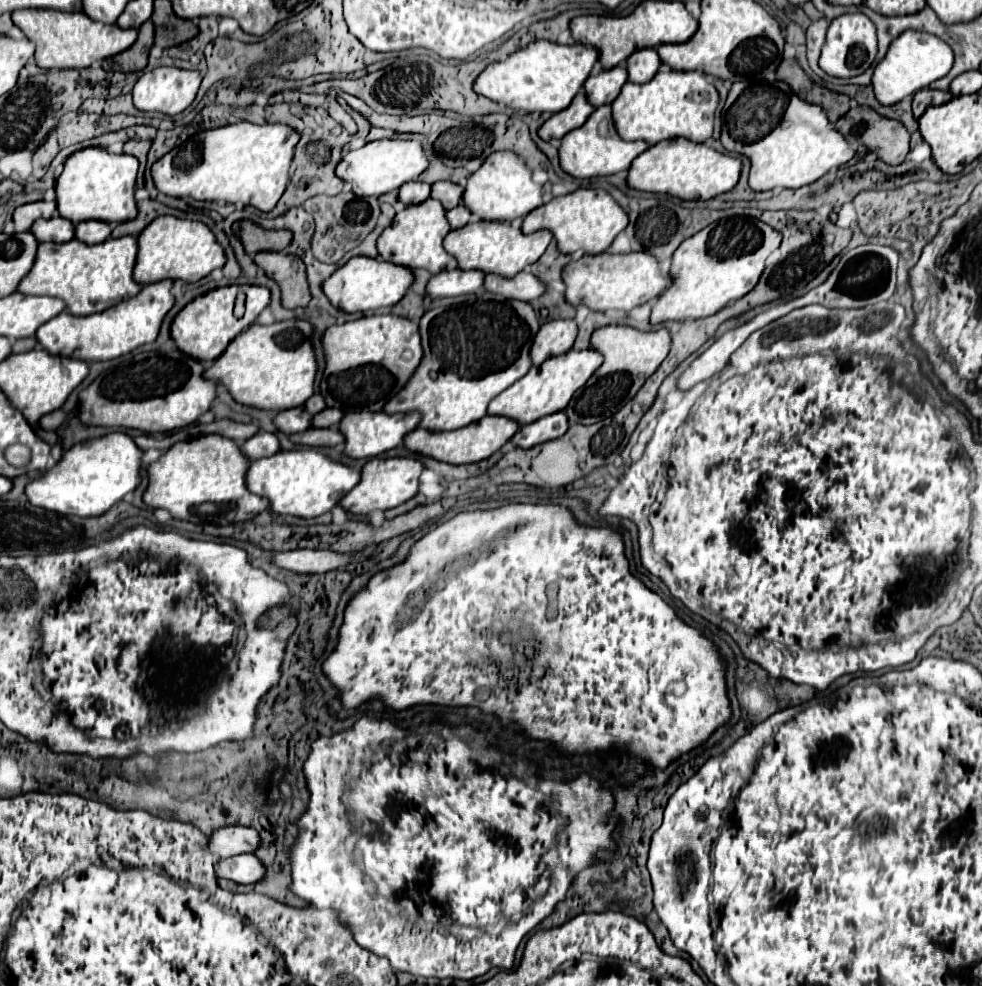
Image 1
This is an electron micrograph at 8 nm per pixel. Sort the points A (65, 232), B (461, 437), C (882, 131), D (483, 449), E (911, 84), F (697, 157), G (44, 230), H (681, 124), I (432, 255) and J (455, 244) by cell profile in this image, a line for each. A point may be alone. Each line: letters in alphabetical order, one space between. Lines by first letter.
A G
B D
C
E
F
H
I
J

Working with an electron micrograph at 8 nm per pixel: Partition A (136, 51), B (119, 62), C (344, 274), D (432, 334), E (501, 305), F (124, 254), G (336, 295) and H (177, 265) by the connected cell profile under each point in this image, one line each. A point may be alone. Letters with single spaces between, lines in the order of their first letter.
A B
C G
D E
F
H

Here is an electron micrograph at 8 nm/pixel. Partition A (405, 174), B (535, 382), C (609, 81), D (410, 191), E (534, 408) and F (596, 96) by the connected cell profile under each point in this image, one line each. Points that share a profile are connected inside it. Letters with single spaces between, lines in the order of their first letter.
A
B E
C F
D

